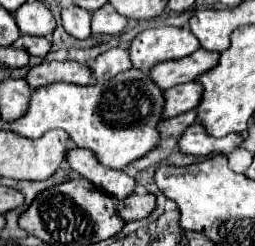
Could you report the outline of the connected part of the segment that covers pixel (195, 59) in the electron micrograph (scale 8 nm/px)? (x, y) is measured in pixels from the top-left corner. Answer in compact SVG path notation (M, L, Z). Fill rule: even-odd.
M197 49L193 55L187 55L185 59L175 59L173 63L157 63L149 71L149 79L165 91L179 83L193 81L197 75L201 75L201 71L209 71L213 63L217 63L217 53Z

